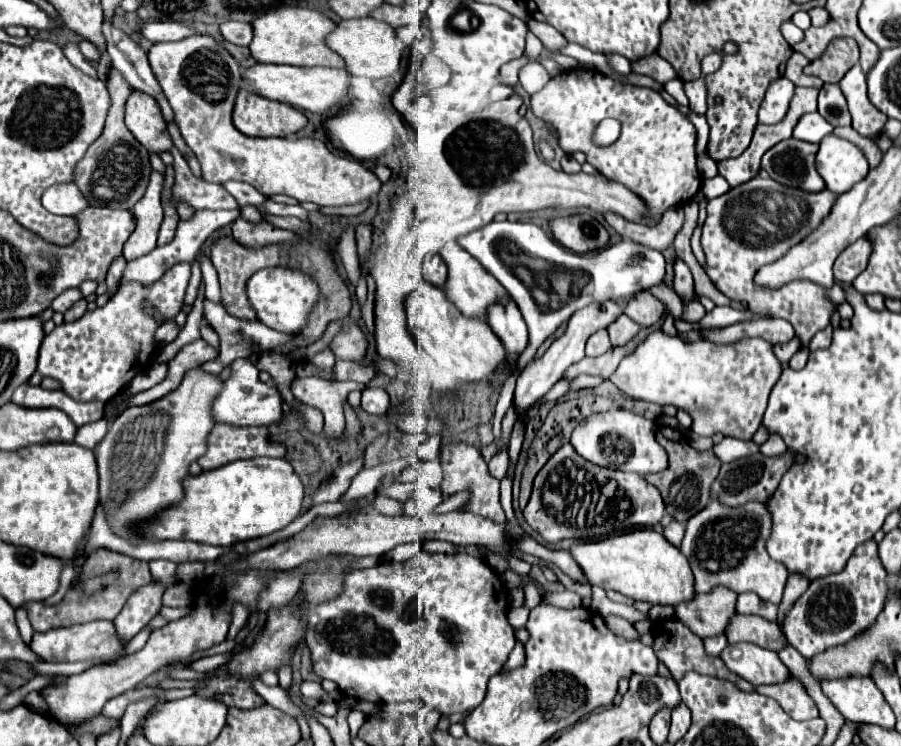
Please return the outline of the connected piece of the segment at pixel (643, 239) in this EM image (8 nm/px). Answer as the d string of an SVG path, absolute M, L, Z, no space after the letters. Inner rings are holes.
M680 204L672 206L666 210L666 216L654 226L640 226L640 224L630 224L626 220L622 220L620 216L604 216L606 222L614 228L616 234L620 234L620 238L644 244L648 248L654 250L664 250L674 242L674 236L678 234L678 230L684 224L684 210Z

